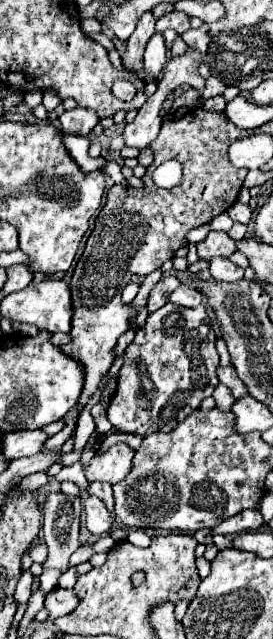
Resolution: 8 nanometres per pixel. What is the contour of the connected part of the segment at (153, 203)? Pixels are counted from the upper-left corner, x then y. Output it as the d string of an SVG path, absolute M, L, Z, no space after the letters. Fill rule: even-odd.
M202 107L192 109L176 121L164 121L160 135L150 145L154 151L154 161L142 177L144 189L128 187L124 193L124 185L114 185L108 191L108 201L96 219L96 227L90 233L86 249L70 281L74 305L70 331L72 341L62 347L64 353L82 361L86 381L80 403L64 417L66 427L46 441L44 451L62 449L64 441L74 433L78 413L96 391L102 375L114 363L114 347L118 337L130 329L132 317L136 315L136 307L130 307L120 299L122 289L130 283L132 275L150 275L186 245L184 237L190 229L210 223L216 215L234 205L248 173L248 169L234 169L228 161L228 145L236 137L244 137L244 131L240 131L226 117L226 113L206 111ZM168 159L182 163L182 181L174 189L160 189L152 181L152 171Z

